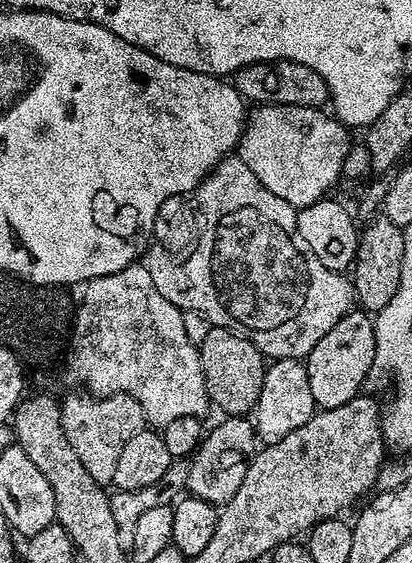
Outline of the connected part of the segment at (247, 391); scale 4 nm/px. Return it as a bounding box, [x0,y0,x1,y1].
[197,327,265,417]

